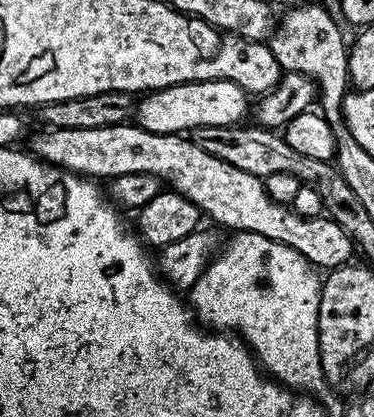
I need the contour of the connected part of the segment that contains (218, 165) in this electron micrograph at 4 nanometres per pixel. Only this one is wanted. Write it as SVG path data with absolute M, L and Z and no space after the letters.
M127 122L116 126L96 126L96 130L41 130L29 137L29 151L39 160L87 178L113 178L120 174L152 174L173 191L188 198L203 215L229 230L262 234L292 246L319 270L351 263L355 243L334 220L327 216L300 216L293 209L275 202L267 194L265 181L241 168L212 156L182 134L152 134Z

